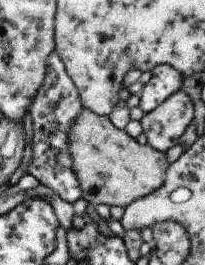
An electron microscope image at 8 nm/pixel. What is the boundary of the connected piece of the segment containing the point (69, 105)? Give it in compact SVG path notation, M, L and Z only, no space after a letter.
M54 50L48 62L46 82L40 87L30 111L34 119L35 134L32 145L33 162L30 164L28 173L72 203L84 198L81 178L74 167L70 144L72 126L85 109L80 90L69 74L66 62L57 50Z

